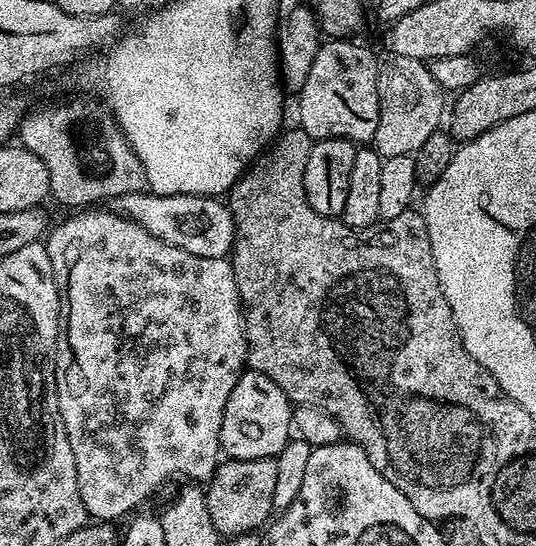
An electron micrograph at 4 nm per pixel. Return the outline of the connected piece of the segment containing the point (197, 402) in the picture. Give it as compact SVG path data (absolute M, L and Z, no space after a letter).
M94 207L89 211L78 211L67 221L49 230L44 244L48 259L52 259L52 271L58 284L58 346L54 349L54 375L58 378L58 406L72 456L76 459L76 483L80 487L80 499L84 499L87 514L98 523L114 523L117 517L133 514L137 505L142 505L150 495L168 478L179 473L194 483L205 483L214 476L220 464L222 448L222 420L228 395L236 387L239 377L247 368L246 326L242 324L242 304L238 299L238 288L234 272L226 257L208 259L180 251L172 243L164 243L144 227L137 225L116 212Z

